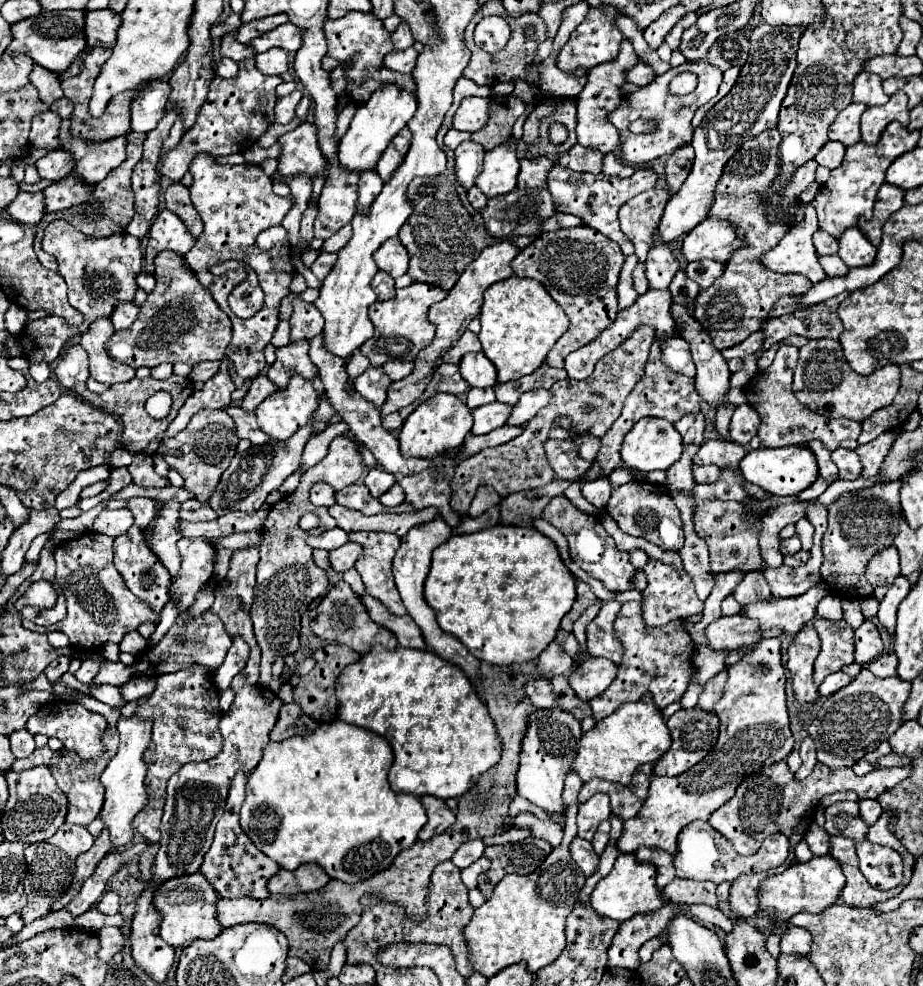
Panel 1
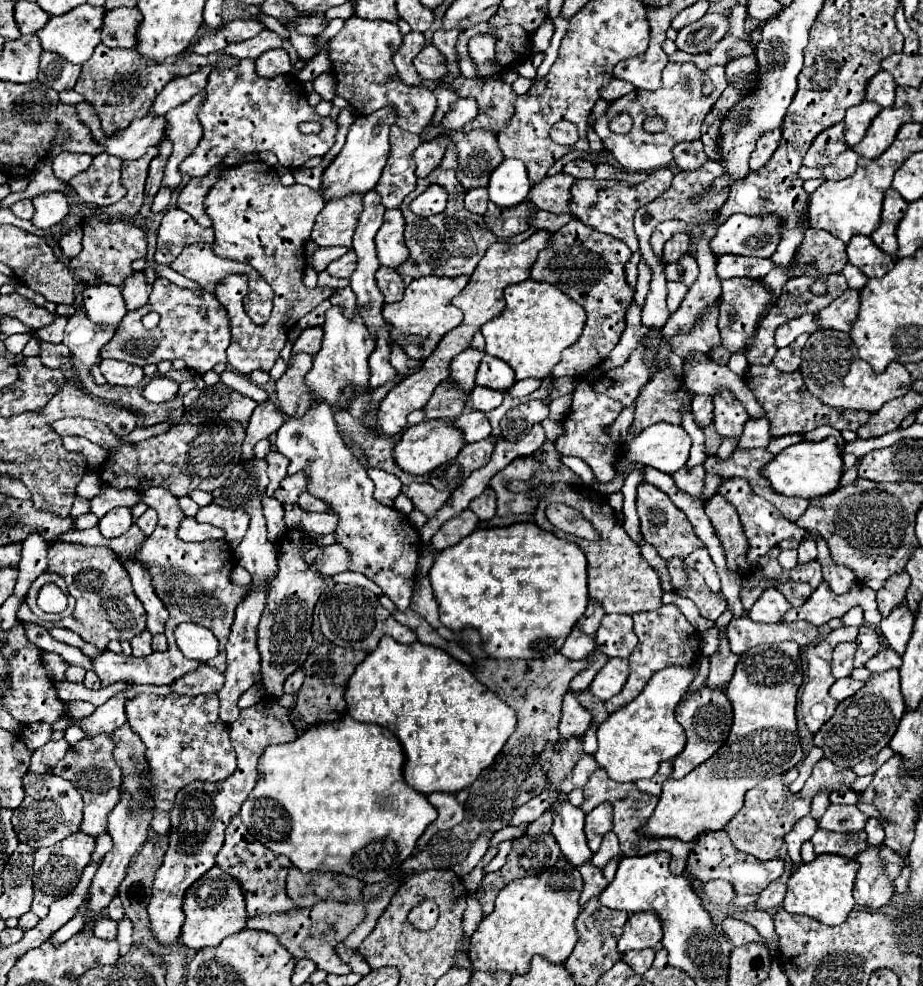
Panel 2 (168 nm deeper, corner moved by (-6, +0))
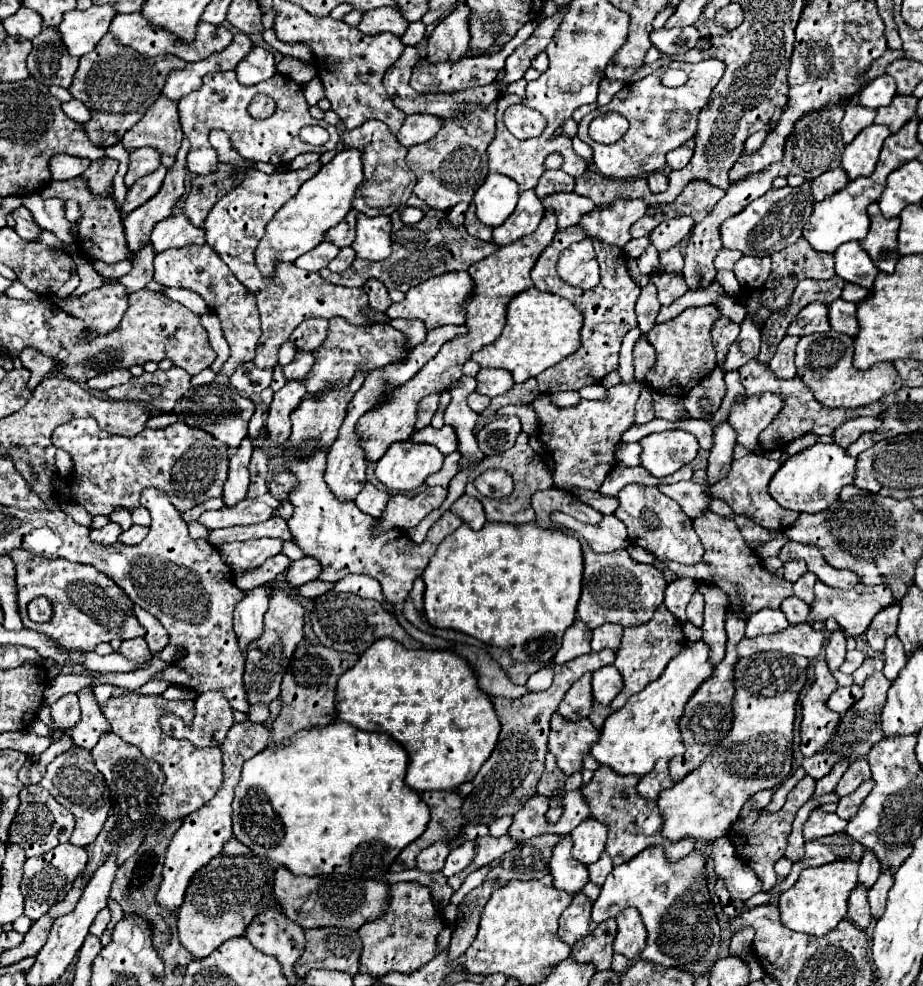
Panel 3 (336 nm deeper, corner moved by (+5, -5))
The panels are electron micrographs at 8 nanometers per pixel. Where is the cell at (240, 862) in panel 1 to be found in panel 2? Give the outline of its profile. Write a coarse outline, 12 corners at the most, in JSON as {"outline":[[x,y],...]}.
{"outline":[[233,816],[215,864],[235,878],[247,914],[279,914],[291,862]]}

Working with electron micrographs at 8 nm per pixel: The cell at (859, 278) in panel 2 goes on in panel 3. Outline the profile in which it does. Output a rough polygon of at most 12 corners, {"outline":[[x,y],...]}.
{"outline":[[846,283],[842,289],[842,299],[860,303],[868,299],[870,289]]}

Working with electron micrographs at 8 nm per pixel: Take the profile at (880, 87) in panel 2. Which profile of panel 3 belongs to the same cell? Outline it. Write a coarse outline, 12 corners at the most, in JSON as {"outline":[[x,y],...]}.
{"outline":[[890,75],[876,77],[858,93],[870,109],[888,105],[896,95]]}

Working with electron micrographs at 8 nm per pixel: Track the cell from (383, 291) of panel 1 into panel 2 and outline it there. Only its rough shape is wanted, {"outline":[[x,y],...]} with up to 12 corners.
{"outline":[[397,270],[375,272],[385,304],[403,298],[405,284]]}

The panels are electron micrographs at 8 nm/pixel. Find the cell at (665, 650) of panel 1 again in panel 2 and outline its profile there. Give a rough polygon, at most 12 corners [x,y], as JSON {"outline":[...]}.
{"outline":[[675,604],[633,614],[639,644],[609,714],[657,670],[689,668],[701,636]]}

